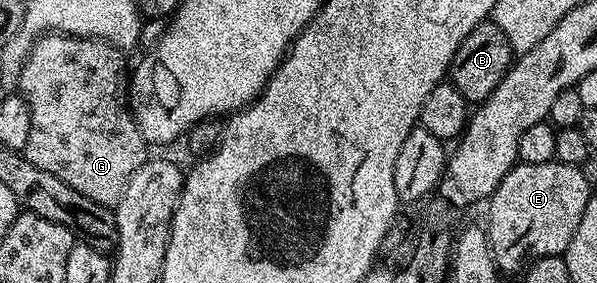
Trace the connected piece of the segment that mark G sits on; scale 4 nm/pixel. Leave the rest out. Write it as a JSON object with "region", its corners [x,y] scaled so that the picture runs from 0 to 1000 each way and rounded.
{"region":[[[82,113],[69,120],[55,145],[54,173],[47,180],[47,208],[40,219],[30,293],[32,329],[50,382],[50,481],[44,481],[44,509],[37,534],[40,555],[50,565],[50,580],[70,594],[70,608],[84,608],[90,622],[97,622],[97,636],[117,650],[117,664],[124,664],[124,678],[137,678],[137,693],[151,693],[151,707],[183,735],[193,731],[218,636],[218,622],[224,622],[224,608],[231,608],[231,594],[238,594],[238,580],[246,572],[251,555],[250,505],[241,498],[238,466],[228,449],[228,424],[221,413],[218,385],[218,219],[214,233],[214,219],[208,205],[213,205],[209,180],[186,163],[183,148],[166,148],[162,134],[126,134],[121,120]]]}

